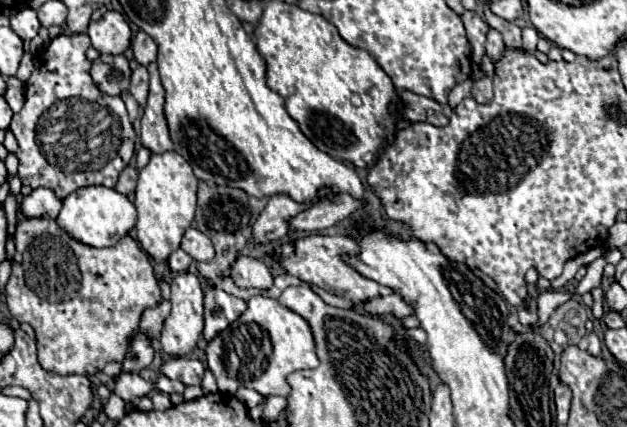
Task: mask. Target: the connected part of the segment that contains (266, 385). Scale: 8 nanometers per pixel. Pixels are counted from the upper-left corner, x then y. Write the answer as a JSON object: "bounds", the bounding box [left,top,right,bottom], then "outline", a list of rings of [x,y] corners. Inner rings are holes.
{"bounds":[207,296,319,396],"outline":[[[253,296],[247,302],[247,310],[241,314],[237,324],[253,324],[253,352],[251,344],[247,344],[247,336],[239,336],[239,332],[225,330],[215,340],[207,344],[207,364],[209,370],[217,378],[219,392],[235,394],[239,386],[253,388],[263,396],[287,396],[289,394],[289,384],[287,376],[295,370],[303,368],[317,368],[319,358],[315,354],[315,340],[309,322],[295,314],[293,310],[281,306],[273,298],[265,296]],[[241,352],[241,356],[239,356]]]}

